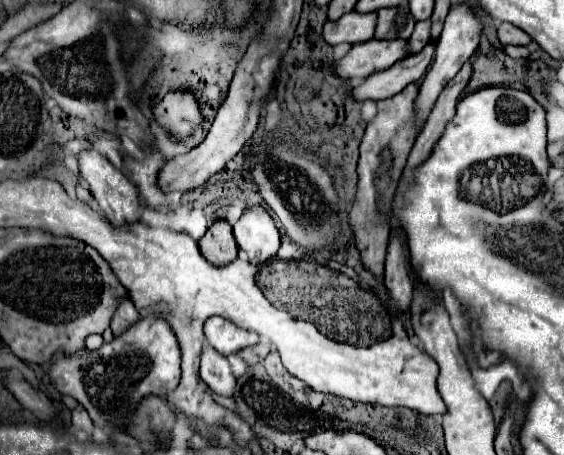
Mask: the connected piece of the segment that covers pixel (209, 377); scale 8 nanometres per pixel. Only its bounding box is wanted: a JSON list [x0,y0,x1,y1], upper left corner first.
[200,344,236,396]

